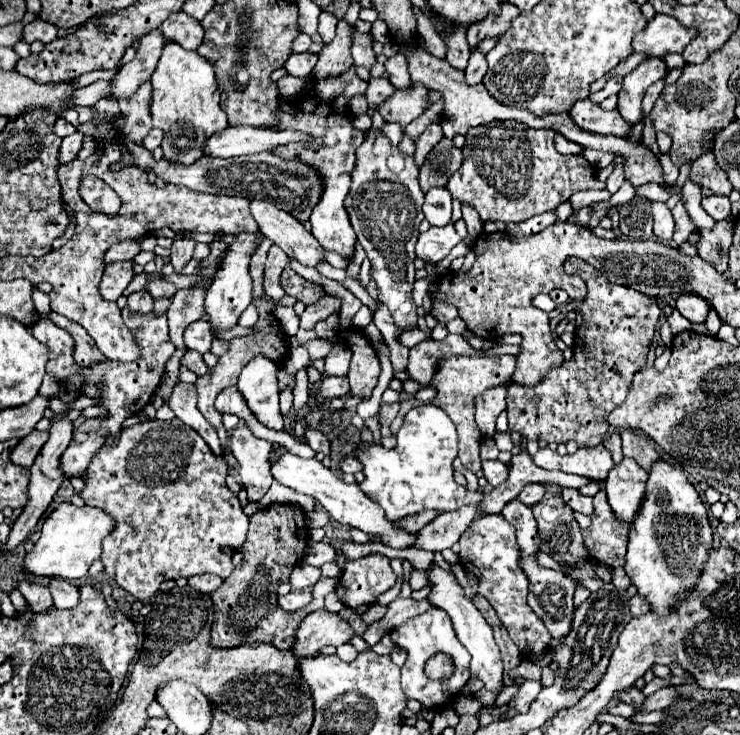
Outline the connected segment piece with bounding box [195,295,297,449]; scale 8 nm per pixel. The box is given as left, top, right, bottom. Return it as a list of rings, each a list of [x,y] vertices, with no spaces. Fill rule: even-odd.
[[[265,295],[263,299],[253,301],[253,305],[257,307],[257,313],[259,313],[259,319],[257,319],[257,323],[253,325],[253,333],[251,333],[251,335],[245,335],[245,337],[235,337],[235,339],[231,339],[231,341],[229,341],[229,349],[227,349],[227,353],[223,353],[223,355],[219,357],[219,363],[217,363],[213,369],[209,369],[203,377],[199,377],[197,383],[195,383],[197,395],[199,395],[197,407],[199,407],[199,411],[203,413],[203,417],[215,427],[215,431],[217,431],[217,435],[219,435],[219,439],[221,439],[223,449],[225,449],[227,443],[229,443],[229,433],[227,433],[225,427],[221,425],[221,415],[219,415],[217,409],[213,407],[215,397],[219,395],[221,389],[234,386],[235,383],[238,382],[241,369],[243,369],[255,355],[265,355],[265,357],[269,357],[271,361],[275,361],[275,363],[279,365],[277,381],[279,381],[281,391],[283,391],[285,387],[295,387],[295,377],[289,375],[289,373],[283,369],[283,361],[287,359],[287,353],[289,353],[289,335],[281,329],[279,321],[277,321],[277,317],[275,317],[275,311],[273,311],[277,305],[295,305],[295,301],[297,301],[297,299],[291,297],[291,295],[285,295],[285,297],[279,299],[279,301],[273,301],[273,299],[267,297],[267,295]]]

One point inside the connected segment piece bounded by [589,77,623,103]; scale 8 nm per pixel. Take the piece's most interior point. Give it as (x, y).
(612, 86)

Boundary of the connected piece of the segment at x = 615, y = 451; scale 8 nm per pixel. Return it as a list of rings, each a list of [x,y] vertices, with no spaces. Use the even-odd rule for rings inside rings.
[[[613,431],[611,435],[607,435],[605,441],[603,441],[603,445],[605,445],[605,449],[611,453],[613,461],[615,461],[615,463],[621,463],[623,453],[621,453],[621,437],[619,437],[619,433]]]

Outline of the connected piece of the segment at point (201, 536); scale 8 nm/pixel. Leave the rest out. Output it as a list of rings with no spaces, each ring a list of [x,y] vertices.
[[[179,419],[171,421],[147,421],[143,425],[131,425],[119,433],[119,437],[107,437],[103,449],[95,453],[87,473],[83,473],[85,487],[79,493],[89,507],[103,509],[115,519],[115,529],[103,539],[101,561],[105,573],[115,579],[119,587],[131,593],[139,601],[149,601],[163,581],[193,577],[193,575],[217,575],[229,577],[233,571],[231,553],[223,549],[239,551],[247,537],[247,515],[239,507],[239,499],[225,485],[227,461],[215,457],[207,443]]]

